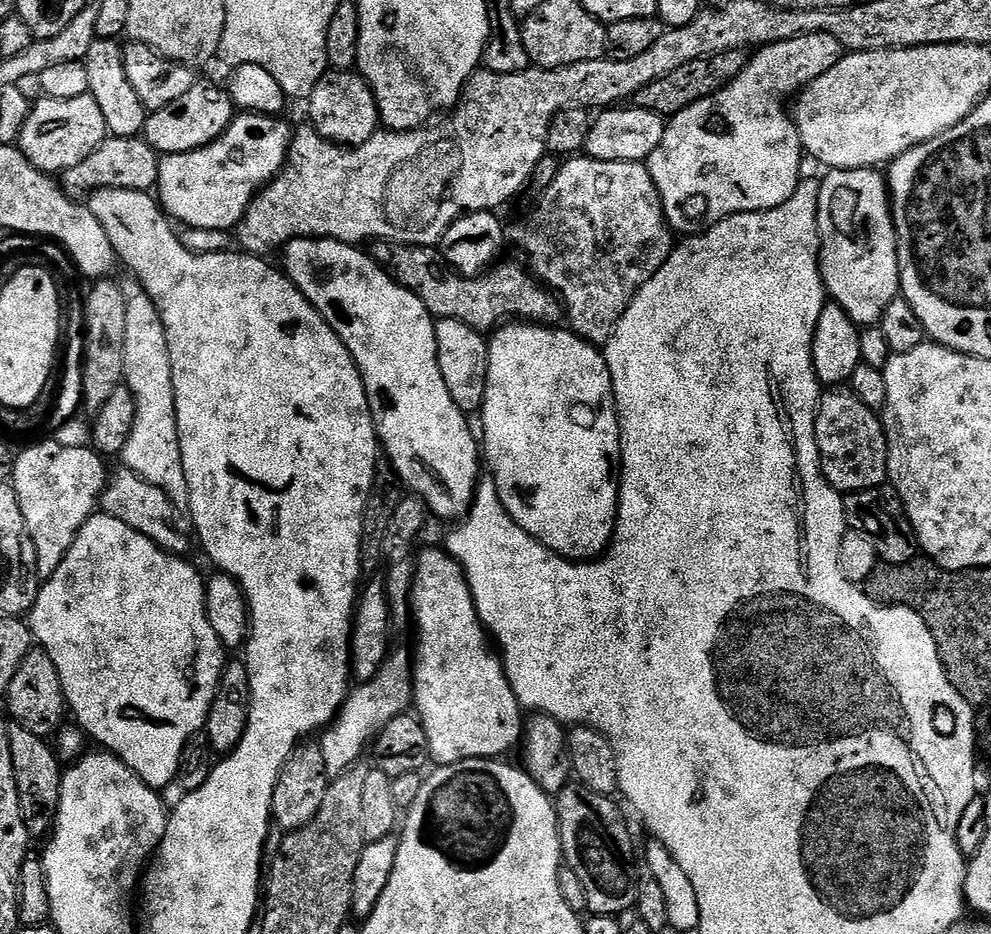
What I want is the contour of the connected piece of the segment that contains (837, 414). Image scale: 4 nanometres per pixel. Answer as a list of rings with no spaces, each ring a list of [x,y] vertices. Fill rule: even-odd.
[[[832,386],[821,395],[820,407],[816,409],[816,445],[820,451],[822,474],[836,492],[851,494],[885,487],[888,479],[888,443],[883,419],[874,410],[870,410],[870,406],[865,406],[851,387]]]

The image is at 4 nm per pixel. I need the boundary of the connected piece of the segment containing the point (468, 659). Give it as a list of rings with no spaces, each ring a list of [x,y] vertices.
[[[428,548],[419,553],[416,575],[412,581],[411,608],[412,616],[416,619],[416,656],[414,652],[412,682],[414,712],[426,730],[431,759],[443,766],[463,760],[503,757],[503,752],[521,743],[526,731],[526,720],[520,717],[522,709],[504,673],[504,661],[500,659],[499,651],[494,650],[480,615],[476,612],[476,603],[468,579],[464,577],[464,570],[447,551]]]

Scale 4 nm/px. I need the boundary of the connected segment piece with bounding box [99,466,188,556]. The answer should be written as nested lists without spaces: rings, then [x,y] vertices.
[[[120,466],[117,472],[109,475],[108,483],[104,485],[104,493],[100,496],[99,507],[103,515],[118,518],[118,522],[126,522],[130,530],[138,530],[146,538],[150,538],[164,552],[173,556],[184,556],[188,548],[188,536],[180,529],[180,516],[177,506],[158,490],[158,486],[150,486],[134,470]]]

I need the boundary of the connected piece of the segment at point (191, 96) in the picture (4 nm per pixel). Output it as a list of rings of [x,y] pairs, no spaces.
[[[197,82],[186,90],[186,94],[182,94],[182,98],[174,98],[170,106],[148,113],[142,138],[161,157],[186,154],[213,144],[229,128],[237,112],[237,107],[223,87]]]

